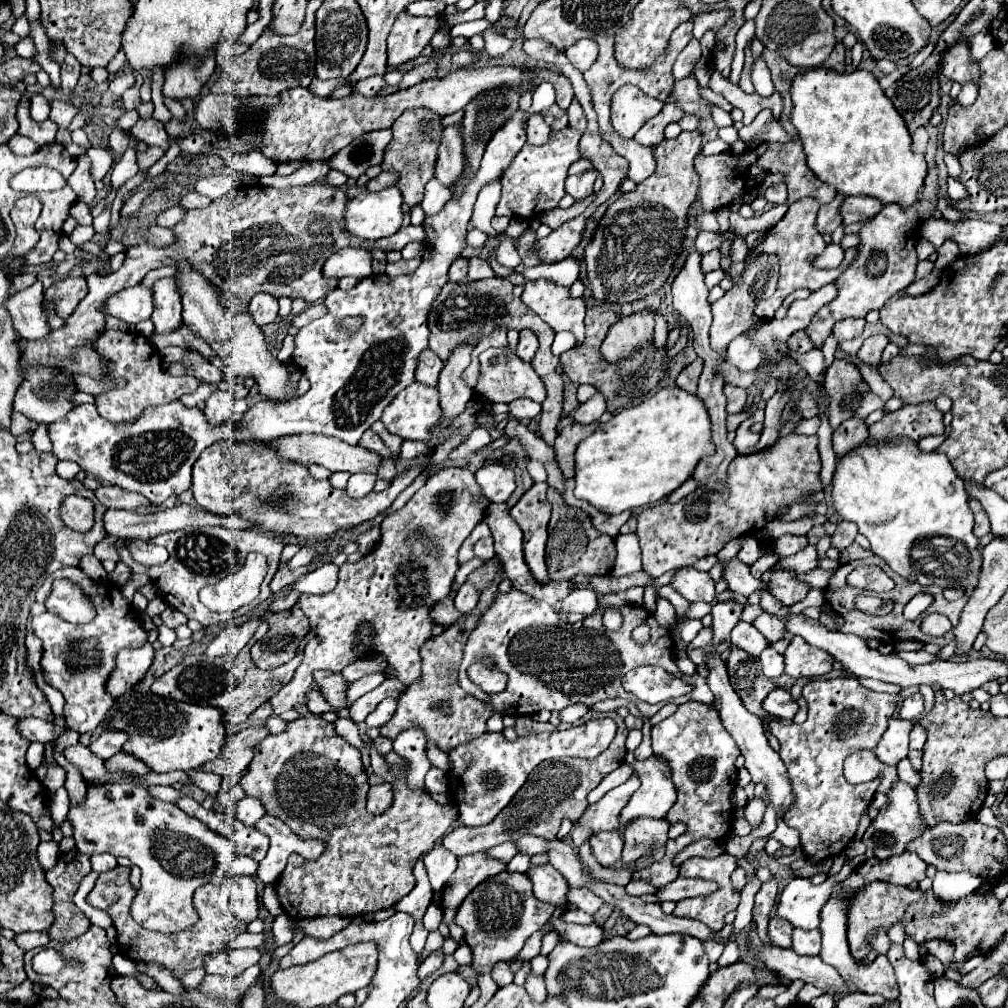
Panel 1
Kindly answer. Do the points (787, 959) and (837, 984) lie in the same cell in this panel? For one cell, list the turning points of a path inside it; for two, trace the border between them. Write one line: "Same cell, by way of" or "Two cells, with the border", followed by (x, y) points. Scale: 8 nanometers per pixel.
Same cell, by way of (812, 969)

